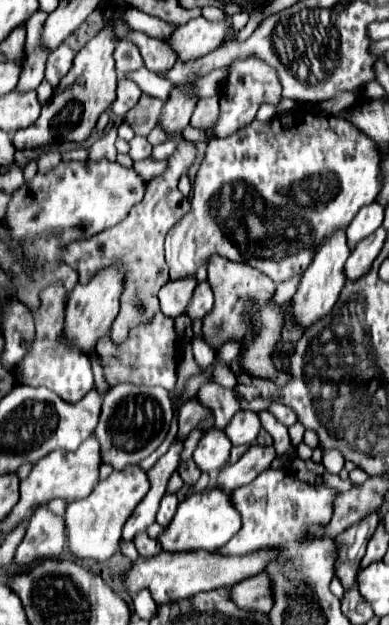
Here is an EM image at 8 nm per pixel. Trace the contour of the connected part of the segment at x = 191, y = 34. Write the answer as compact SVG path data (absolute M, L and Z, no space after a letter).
M196 17L196 19L190 19L188 23L180 25L178 31L174 31L170 45L178 53L178 59L190 61L190 59L202 57L202 55L210 53L212 49L220 47L220 43L226 37L230 27L232 27L230 17L220 19L220 21Z

